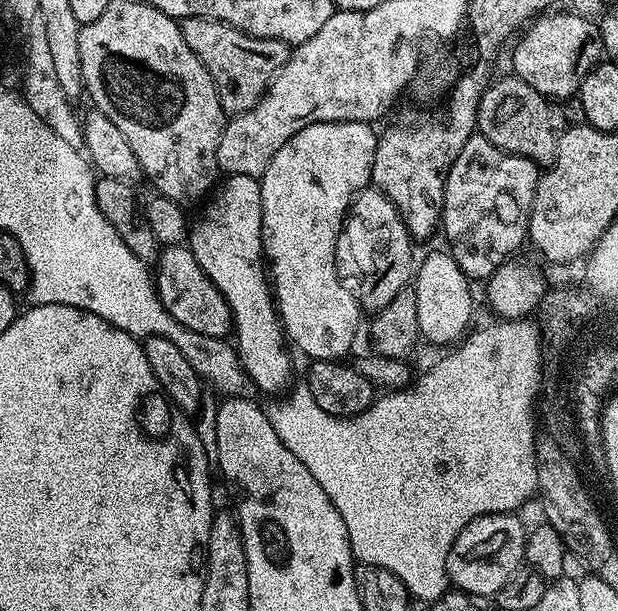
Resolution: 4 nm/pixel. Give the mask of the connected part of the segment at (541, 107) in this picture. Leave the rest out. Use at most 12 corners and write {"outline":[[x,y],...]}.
{"outline":[[514,74],[479,96],[478,135],[549,166],[569,125]]}

